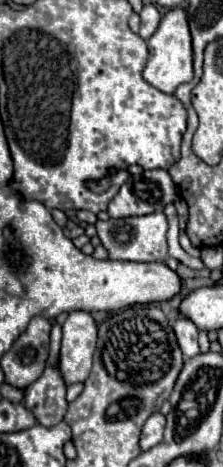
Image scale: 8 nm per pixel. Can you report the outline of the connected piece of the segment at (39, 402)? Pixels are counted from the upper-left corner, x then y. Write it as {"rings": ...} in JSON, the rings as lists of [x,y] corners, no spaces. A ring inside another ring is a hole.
{"rings":[[[54,320],[52,324],[52,334],[50,334],[50,358],[48,358],[48,366],[44,370],[44,374],[32,384],[28,386],[26,392],[26,406],[34,412],[34,416],[38,418],[38,422],[46,428],[56,426],[68,408],[66,402],[66,384],[60,376],[60,372],[54,368],[56,360],[58,360],[58,350],[60,350],[60,338],[62,338],[62,330],[60,324]]]}

